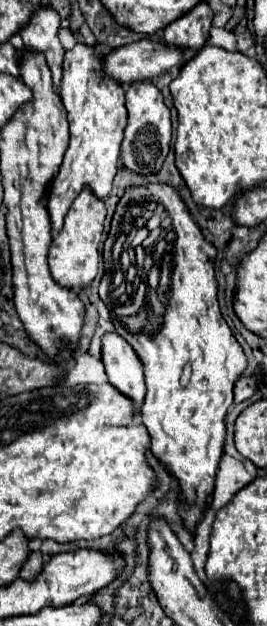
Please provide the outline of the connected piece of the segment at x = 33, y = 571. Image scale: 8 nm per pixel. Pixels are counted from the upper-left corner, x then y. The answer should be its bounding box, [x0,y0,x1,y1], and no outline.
[20,551,44,581]

